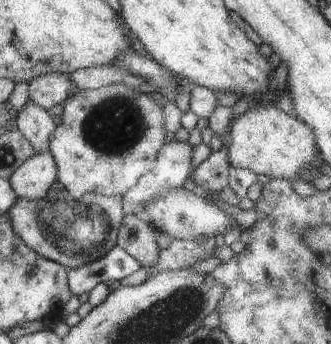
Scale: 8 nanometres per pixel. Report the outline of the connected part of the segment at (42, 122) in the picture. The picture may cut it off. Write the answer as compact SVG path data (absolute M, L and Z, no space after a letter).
M30 100L17 112L16 128L25 133L30 144L41 153L49 150L50 135L57 125L54 117L50 116L45 108Z

